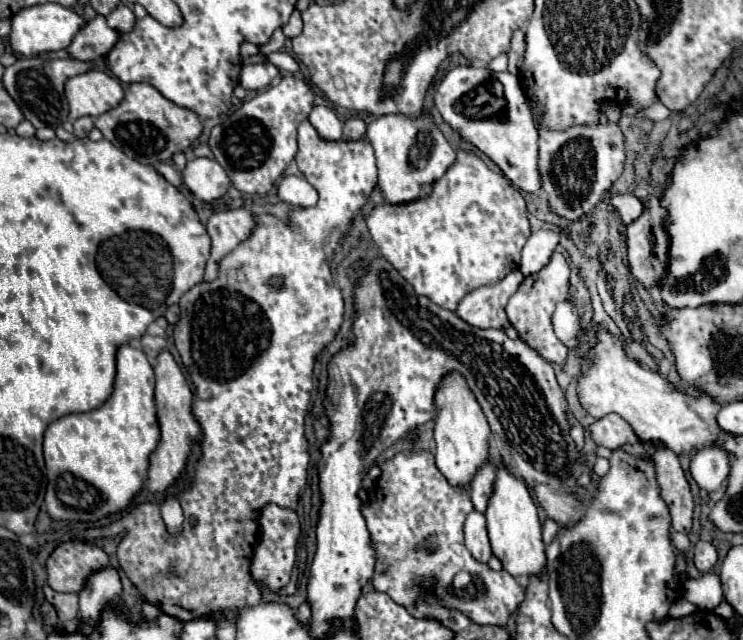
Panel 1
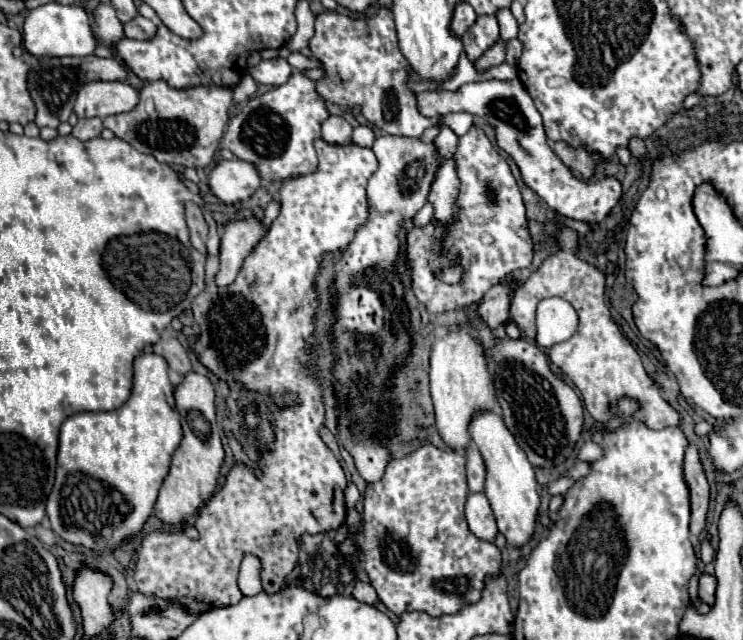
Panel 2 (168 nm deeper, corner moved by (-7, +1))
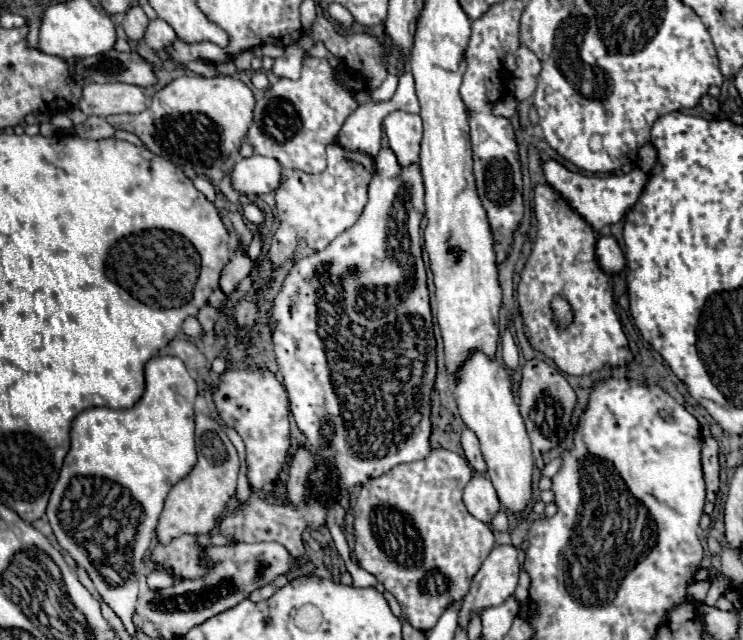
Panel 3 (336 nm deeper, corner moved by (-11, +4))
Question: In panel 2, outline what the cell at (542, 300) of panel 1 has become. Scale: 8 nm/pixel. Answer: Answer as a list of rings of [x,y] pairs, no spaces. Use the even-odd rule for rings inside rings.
[[[562,239],[558,243],[558,251],[546,257],[542,265],[524,281],[524,285],[516,289],[510,305],[510,317],[518,323],[518,327],[526,331],[528,337],[536,337],[536,305],[552,295],[564,297],[570,305],[574,305],[580,325],[576,335],[568,339],[568,343],[560,343],[550,349],[550,361],[560,367],[560,371],[566,373],[572,383],[582,391],[588,413],[596,421],[604,421],[608,419],[608,415],[612,415],[610,405],[614,403],[614,399],[632,397],[640,401],[640,419],[644,419],[648,427],[660,429],[680,425],[680,415],[662,399],[660,389],[646,375],[640,355],[612,321],[604,301],[604,281],[606,279],[600,269],[596,269],[588,261],[582,261],[576,255],[576,241]]]

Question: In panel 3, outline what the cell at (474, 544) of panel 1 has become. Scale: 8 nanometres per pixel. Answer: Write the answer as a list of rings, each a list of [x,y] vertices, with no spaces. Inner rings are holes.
[[[474,476],[468,486],[464,488],[464,504],[468,512],[482,520],[484,524],[490,524],[492,518],[500,510],[500,502],[496,496],[496,490],[492,482],[486,476]]]

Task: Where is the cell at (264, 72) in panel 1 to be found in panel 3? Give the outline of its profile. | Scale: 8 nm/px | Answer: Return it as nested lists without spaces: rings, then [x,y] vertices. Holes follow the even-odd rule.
[[[296,44],[286,48],[286,54],[274,60],[274,68],[272,72],[278,78],[290,78],[296,80],[300,76],[300,68],[302,68],[302,58],[306,56],[306,52],[302,48],[298,48]]]

